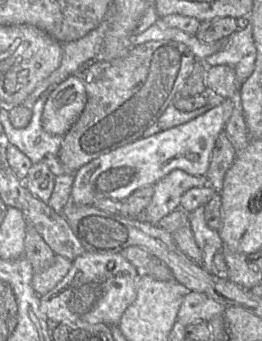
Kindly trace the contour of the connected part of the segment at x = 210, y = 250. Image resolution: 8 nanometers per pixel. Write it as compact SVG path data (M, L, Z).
M200 206L188 214L190 227L202 253L202 268L218 277L223 277L223 274L217 272L213 265L213 258L222 250L223 242L219 233L207 226L204 209L204 206Z

